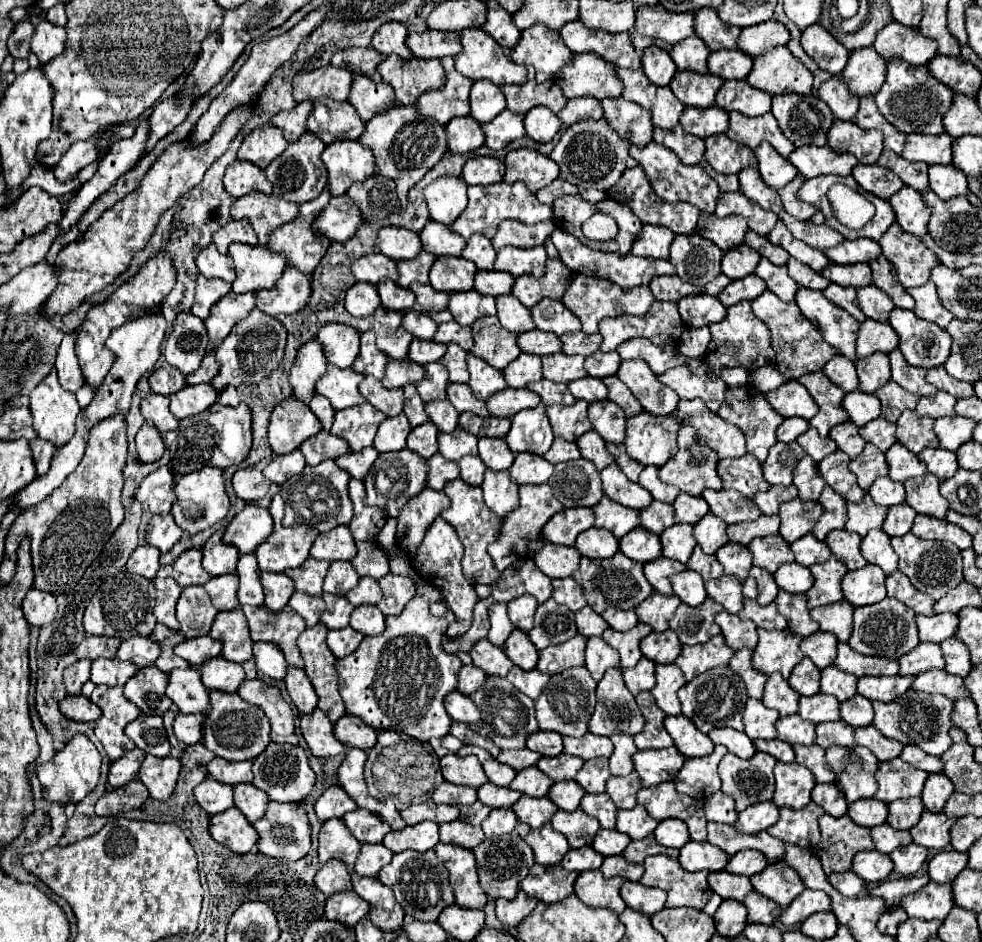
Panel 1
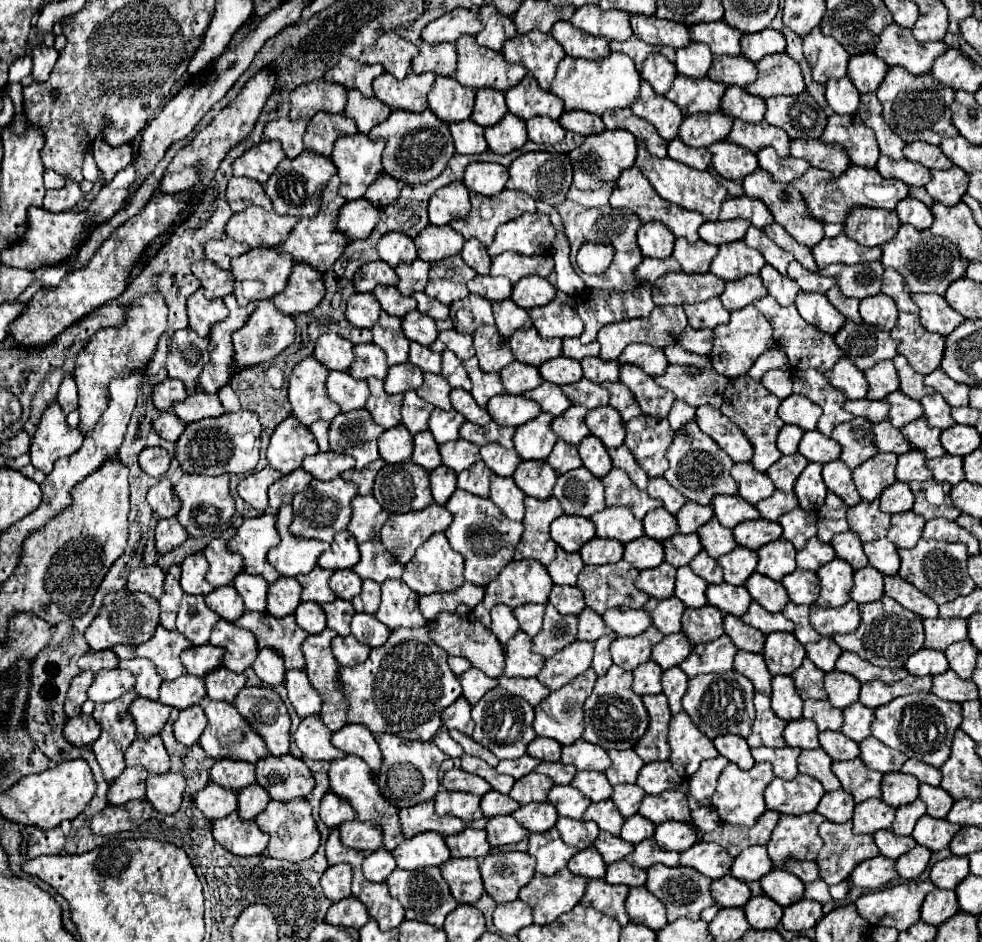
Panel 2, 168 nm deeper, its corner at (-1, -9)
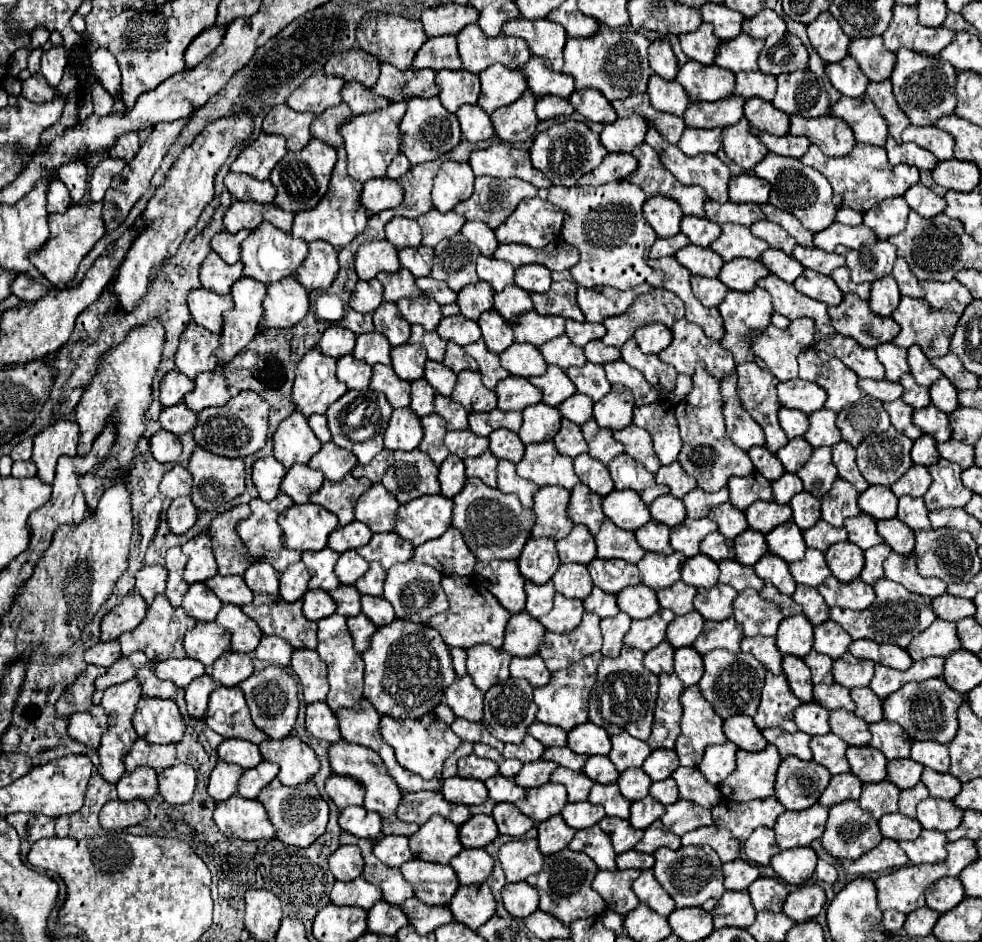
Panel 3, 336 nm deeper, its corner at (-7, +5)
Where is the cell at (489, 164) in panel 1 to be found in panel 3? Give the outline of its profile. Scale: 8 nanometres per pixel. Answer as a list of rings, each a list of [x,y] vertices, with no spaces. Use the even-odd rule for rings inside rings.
[[[492,144],[486,150],[470,154],[470,166],[476,176],[520,178],[532,182],[536,188],[550,188],[552,182],[530,164],[530,152],[508,144]]]

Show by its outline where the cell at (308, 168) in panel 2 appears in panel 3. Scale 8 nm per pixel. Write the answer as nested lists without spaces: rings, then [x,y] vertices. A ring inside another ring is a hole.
[[[312,138],[302,150],[288,152],[272,170],[270,182],[276,188],[274,206],[292,214],[312,210],[326,194],[328,182],[332,176],[332,168],[336,164],[336,150],[332,146],[326,146],[324,142]]]

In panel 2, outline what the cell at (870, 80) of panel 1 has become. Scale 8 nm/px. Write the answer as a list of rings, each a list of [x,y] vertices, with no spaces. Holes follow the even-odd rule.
[[[876,54],[852,56],[848,62],[848,78],[858,88],[860,94],[874,92],[884,80],[888,66]]]

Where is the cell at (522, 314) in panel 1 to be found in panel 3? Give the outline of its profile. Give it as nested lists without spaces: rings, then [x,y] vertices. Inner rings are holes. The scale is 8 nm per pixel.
[[[506,286],[502,292],[494,296],[494,308],[508,320],[512,322],[516,316],[530,312],[532,300],[526,290],[520,290],[518,286]]]

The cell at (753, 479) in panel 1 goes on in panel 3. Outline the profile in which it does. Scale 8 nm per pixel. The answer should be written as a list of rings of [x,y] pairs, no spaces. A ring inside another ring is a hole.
[[[754,446],[748,450],[752,462],[754,462],[754,468],[766,478],[766,480],[778,480],[782,474],[784,474],[784,468],[782,468],[782,462],[772,454],[768,452],[764,446]]]

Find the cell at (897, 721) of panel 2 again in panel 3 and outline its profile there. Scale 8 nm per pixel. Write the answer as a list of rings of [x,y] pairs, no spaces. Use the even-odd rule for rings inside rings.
[[[928,678],[924,682],[908,682],[884,700],[886,720],[900,724],[912,740],[936,740],[950,744],[958,732],[956,710],[964,702],[964,696],[952,690],[942,678]]]

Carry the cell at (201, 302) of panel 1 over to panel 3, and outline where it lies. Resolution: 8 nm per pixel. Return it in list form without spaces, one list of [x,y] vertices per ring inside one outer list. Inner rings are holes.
[[[196,288],[188,294],[188,308],[190,308],[190,318],[194,324],[204,326],[206,330],[214,334],[220,334],[222,316],[224,312],[232,310],[232,298],[218,296],[204,288]]]

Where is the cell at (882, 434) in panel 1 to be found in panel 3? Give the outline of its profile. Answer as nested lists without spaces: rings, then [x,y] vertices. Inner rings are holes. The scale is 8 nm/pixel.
[[[898,398],[898,400],[894,400],[894,402],[884,404],[884,408],[886,408],[886,412],[888,412],[890,420],[892,420],[892,426],[894,426],[896,430],[900,430],[902,434],[906,434],[906,436],[912,438],[912,440],[916,440],[916,438],[922,436],[922,430],[912,422],[912,412],[914,412],[912,406],[904,404],[904,402]]]

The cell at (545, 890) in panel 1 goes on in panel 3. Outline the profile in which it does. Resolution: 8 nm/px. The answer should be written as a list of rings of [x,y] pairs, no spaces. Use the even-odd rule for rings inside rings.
[[[564,848],[558,854],[546,856],[542,870],[528,876],[526,882],[534,886],[540,894],[540,910],[560,918],[564,924],[570,924],[578,918],[592,918],[592,916],[604,914],[606,904],[600,898],[600,894],[594,892],[590,886],[596,872],[598,872],[598,866],[584,852],[572,852]]]

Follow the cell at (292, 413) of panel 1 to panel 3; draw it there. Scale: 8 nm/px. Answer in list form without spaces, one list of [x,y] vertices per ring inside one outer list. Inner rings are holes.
[[[300,412],[288,416],[274,434],[274,458],[286,468],[294,464],[308,464],[320,446],[320,440]]]

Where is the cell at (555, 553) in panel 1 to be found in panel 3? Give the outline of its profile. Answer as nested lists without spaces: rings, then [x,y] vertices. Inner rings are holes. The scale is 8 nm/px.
[[[576,524],[572,532],[556,542],[556,550],[560,554],[560,562],[578,562],[578,564],[590,564],[596,558],[596,542],[594,536],[588,532],[586,526]]]

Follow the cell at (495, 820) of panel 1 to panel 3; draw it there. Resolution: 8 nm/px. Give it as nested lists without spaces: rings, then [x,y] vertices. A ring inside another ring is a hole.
[[[500,802],[500,804],[494,806],[494,820],[498,824],[498,832],[500,834],[508,834],[508,836],[522,836],[534,824],[528,816],[524,816],[510,802]]]

